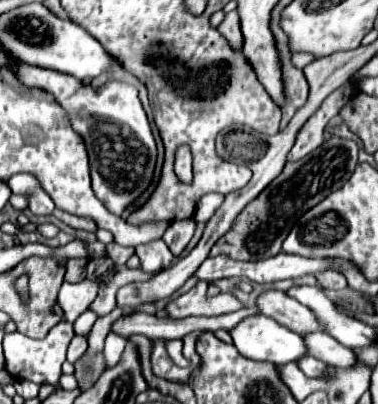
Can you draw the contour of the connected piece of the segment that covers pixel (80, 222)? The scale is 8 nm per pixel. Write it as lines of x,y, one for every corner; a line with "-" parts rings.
55,209
55,211
53,211
53,215
55,215
57,219
61,219
63,223
67,223
67,225
75,227
75,229
97,231
97,225
95,225
95,221
93,221
93,219
89,219
89,217
77,217
77,215
71,215
71,213
67,213
67,211
61,211
61,209

